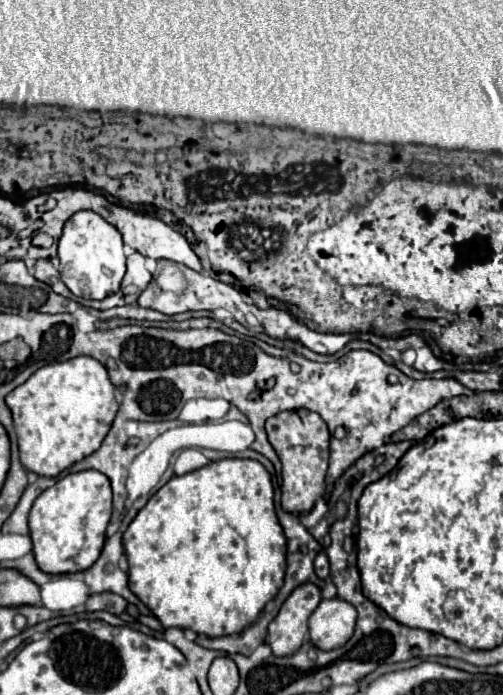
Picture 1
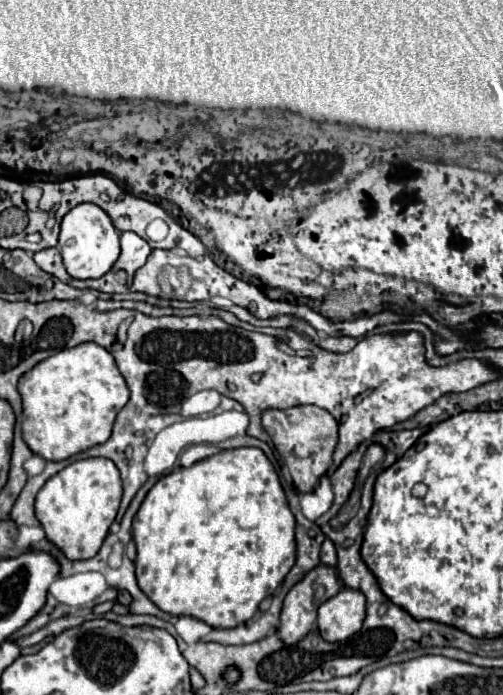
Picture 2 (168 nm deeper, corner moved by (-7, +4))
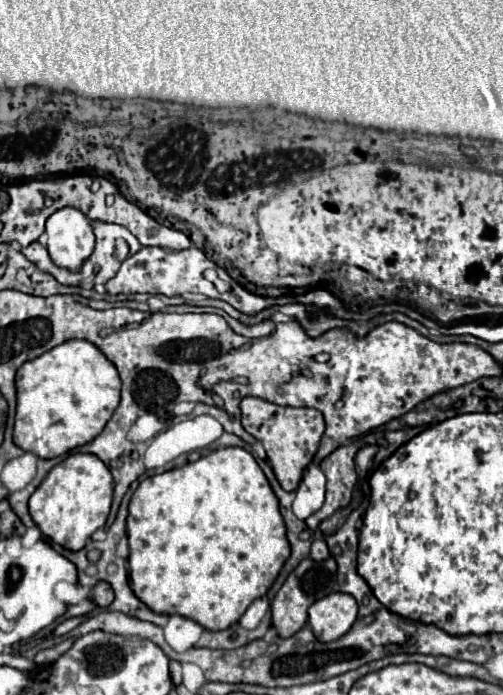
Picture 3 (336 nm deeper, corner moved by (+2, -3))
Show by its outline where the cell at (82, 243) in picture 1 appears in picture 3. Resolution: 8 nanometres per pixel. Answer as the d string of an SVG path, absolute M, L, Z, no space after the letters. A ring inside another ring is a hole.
M58 209L46 221L46 249L58 267L80 271L86 259L94 253L96 237L88 217L74 209Z

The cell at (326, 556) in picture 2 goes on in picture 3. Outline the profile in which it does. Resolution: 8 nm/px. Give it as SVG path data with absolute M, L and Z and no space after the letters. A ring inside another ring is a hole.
M314 541L312 543L312 551L310 551L310 557L316 561L316 563L322 563L322 561L326 561L328 557L330 557L330 553L328 553L328 547L326 547L326 541Z

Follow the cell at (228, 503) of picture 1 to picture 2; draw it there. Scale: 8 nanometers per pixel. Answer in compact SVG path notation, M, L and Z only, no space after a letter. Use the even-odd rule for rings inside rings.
M233 448L233 450L221 450L215 456L209 456L205 460L195 462L189 468L175 468L171 474L161 476L155 486L147 492L141 508L137 510L133 518L133 540L137 544L137 560L135 560L135 574L139 588L153 600L163 612L173 616L193 616L203 622L207 622L213 628L235 628L237 624L245 624L259 608L259 602L273 594L275 588L283 582L285 574L295 564L295 516L291 514L287 506L285 492L279 484L279 476L269 462L269 458L259 448Z

